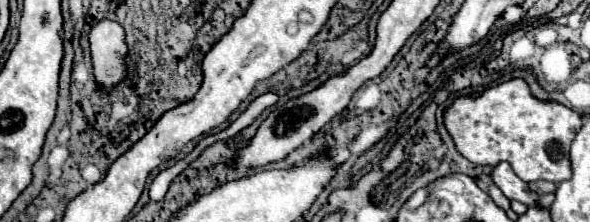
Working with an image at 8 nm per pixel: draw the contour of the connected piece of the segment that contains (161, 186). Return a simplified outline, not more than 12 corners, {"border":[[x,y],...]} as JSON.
{"border":[[188,160],[176,162],[152,180],[150,200],[162,200],[170,182],[186,166]]}

